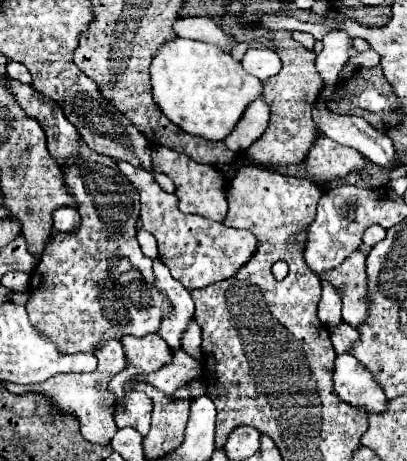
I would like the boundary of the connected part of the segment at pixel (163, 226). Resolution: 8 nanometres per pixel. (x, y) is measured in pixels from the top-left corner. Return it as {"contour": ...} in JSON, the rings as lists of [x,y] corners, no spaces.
{"contour":[[[116,160],[116,166],[132,182],[132,186],[136,186],[140,194],[140,222],[150,234],[154,234],[162,262],[170,268],[172,276],[180,280],[182,286],[190,292],[234,276],[238,268],[244,266],[254,254],[256,238],[252,232],[228,228],[222,222],[214,222],[198,214],[182,214],[178,208],[178,198],[174,194],[164,192],[150,176],[150,172],[134,168],[132,164],[120,160]]]}

